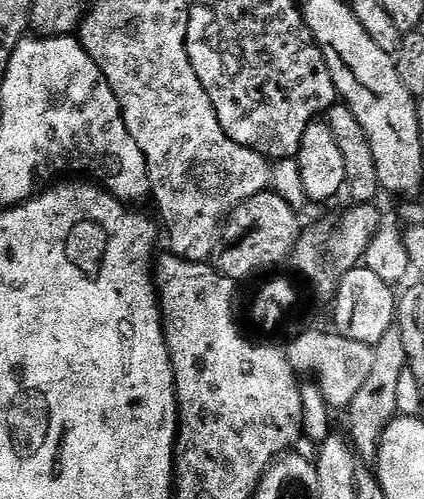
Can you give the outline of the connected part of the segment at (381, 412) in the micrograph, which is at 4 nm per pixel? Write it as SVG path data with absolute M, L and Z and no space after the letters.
M398 327L391 328L381 338L381 342L373 345L373 370L369 373L361 390L354 395L351 405L345 410L347 416L347 428L351 431L349 435L350 443L354 451L364 461L374 461L379 452L379 443L385 434L385 430L390 426L392 420L399 415L397 410L397 385L401 374L407 371L407 359L405 358L405 345L401 343L401 334Z

